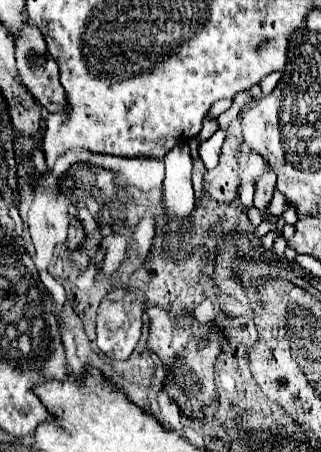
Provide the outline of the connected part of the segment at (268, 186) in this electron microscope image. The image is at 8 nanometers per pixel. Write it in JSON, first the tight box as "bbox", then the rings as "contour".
{"bbox":[254,168,276,210],"contour":[[[266,168],[264,174],[262,174],[262,178],[256,182],[254,206],[260,208],[260,210],[264,210],[264,208],[270,204],[270,200],[272,200],[272,192],[274,192],[274,188],[276,188],[276,174],[274,174],[274,170]]]}

